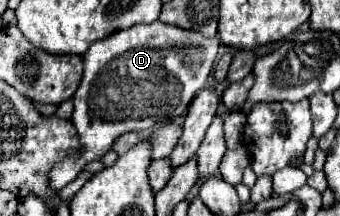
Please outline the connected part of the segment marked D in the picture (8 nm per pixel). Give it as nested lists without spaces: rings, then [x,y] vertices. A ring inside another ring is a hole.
[[[161,21],[135,25],[95,41],[83,55],[85,71],[73,95],[75,111],[71,123],[77,129],[81,153],[67,155],[55,163],[47,183],[51,193],[59,193],[67,183],[75,181],[85,165],[99,161],[123,133],[145,131],[155,119],[185,115],[193,97],[209,79],[219,45],[217,35],[205,37],[199,31],[187,31]]]

